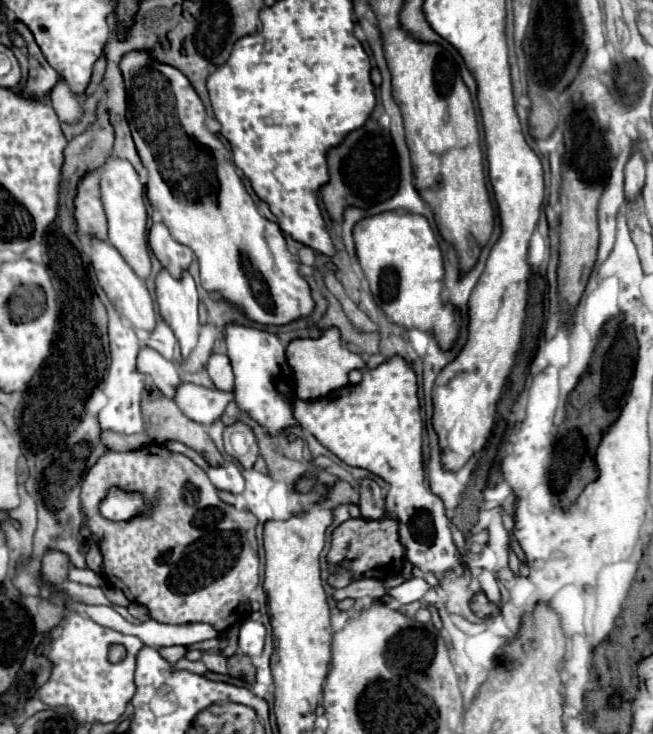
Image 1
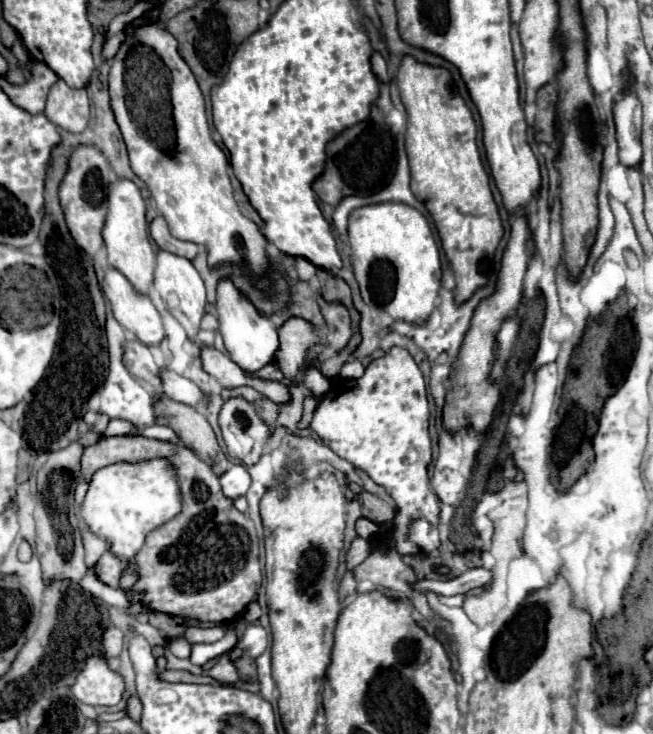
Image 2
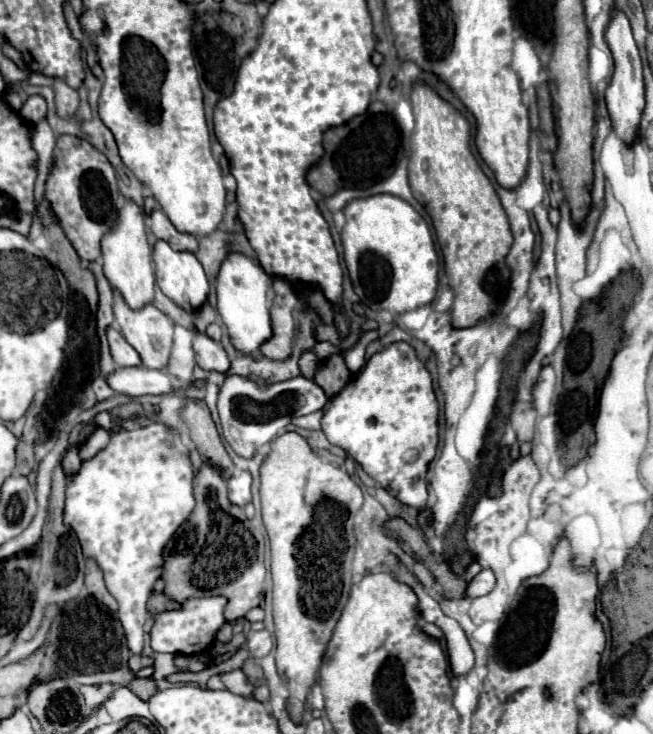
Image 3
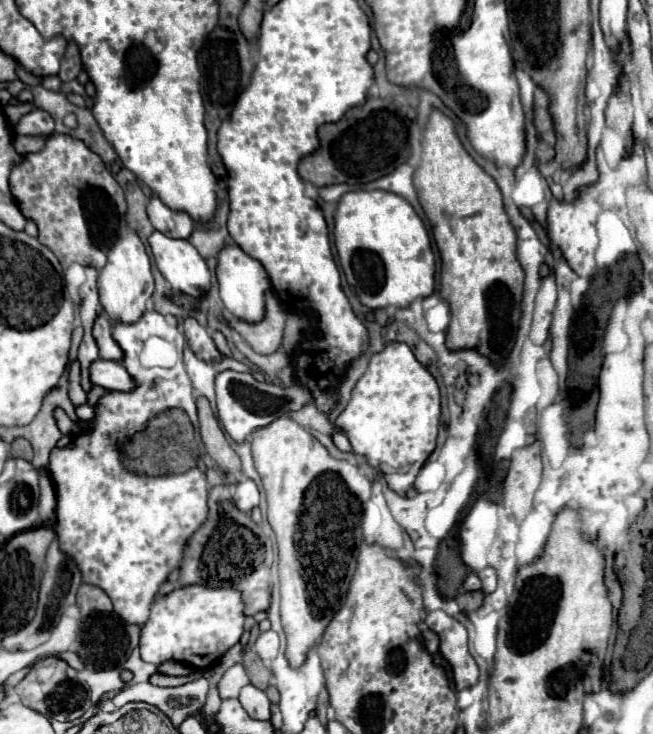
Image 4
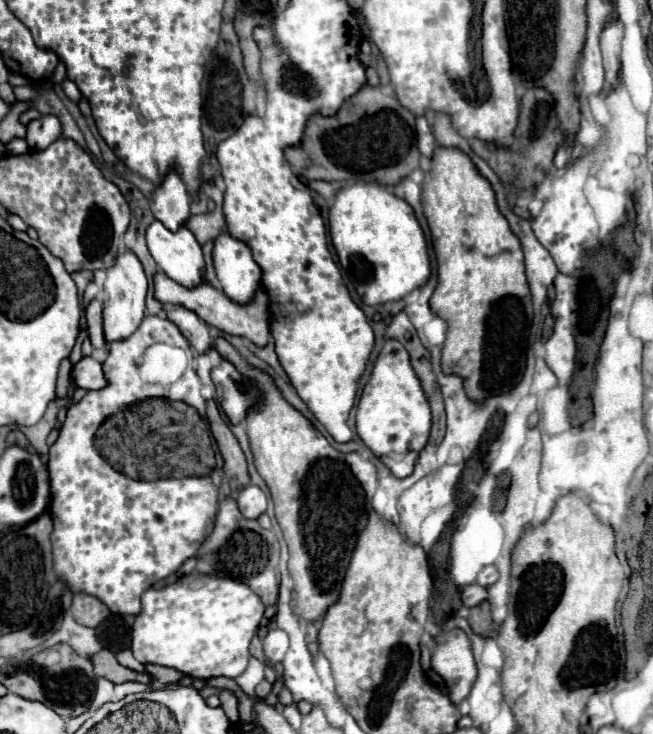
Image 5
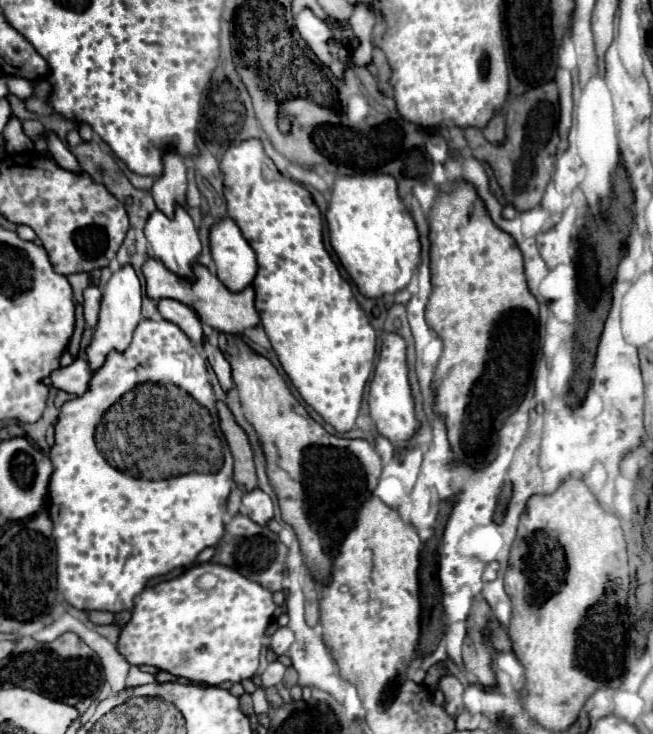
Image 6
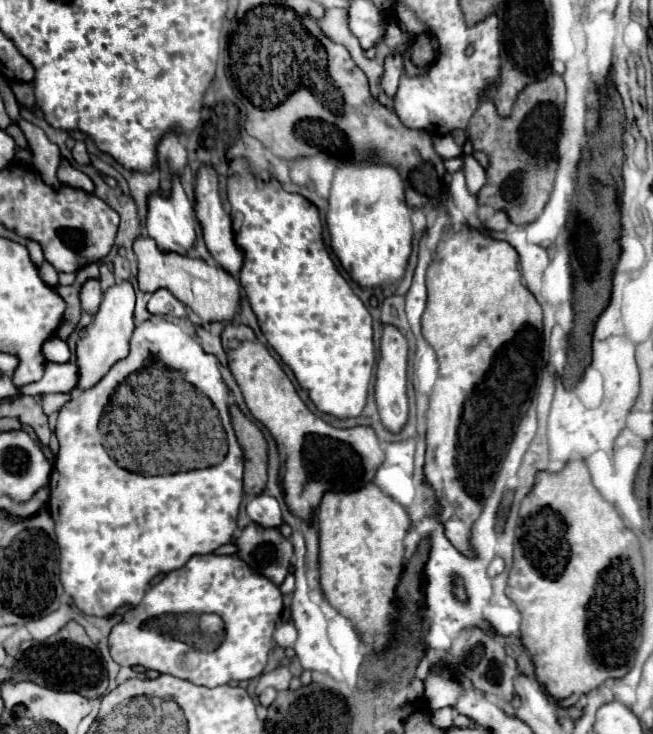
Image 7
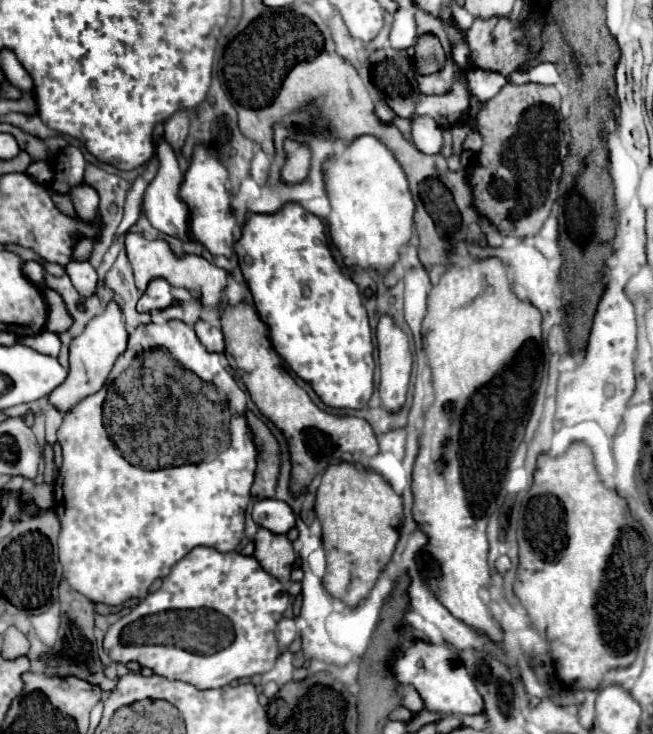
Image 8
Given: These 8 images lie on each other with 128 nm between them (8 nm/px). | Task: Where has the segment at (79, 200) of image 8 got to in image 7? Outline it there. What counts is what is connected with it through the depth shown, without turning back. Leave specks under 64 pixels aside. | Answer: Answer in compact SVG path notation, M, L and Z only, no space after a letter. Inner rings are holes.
M66 158L60 160L60 166L58 166L58 180L62 184L68 184L72 188L82 188L86 192L94 192L94 184L92 180L82 172L78 170L76 166L72 166Z

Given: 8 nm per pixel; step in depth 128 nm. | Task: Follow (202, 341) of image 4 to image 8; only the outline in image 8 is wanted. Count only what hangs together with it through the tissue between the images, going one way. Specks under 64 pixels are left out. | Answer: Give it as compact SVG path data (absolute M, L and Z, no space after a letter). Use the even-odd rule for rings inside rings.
M152 280L152 284L148 284L148 290L144 292L144 296L138 302L138 312L152 312L152 310L164 310L168 306L176 304L170 284L166 280Z

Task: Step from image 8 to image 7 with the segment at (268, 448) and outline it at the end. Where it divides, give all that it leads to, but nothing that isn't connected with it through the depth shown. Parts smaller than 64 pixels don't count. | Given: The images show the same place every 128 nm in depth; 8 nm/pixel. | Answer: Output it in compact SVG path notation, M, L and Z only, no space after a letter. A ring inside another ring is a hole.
M230 404L230 418L244 454L244 492L248 496L258 496L266 486L266 440L258 426L234 404Z

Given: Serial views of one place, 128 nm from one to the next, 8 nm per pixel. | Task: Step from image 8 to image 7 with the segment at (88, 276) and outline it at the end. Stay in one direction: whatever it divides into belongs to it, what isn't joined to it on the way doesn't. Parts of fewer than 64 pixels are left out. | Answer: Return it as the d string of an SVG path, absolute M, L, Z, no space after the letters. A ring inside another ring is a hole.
M88 280L82 286L80 292L80 300L82 300L82 310L88 314L96 314L100 300L102 300L102 290L100 290L100 282L98 280Z

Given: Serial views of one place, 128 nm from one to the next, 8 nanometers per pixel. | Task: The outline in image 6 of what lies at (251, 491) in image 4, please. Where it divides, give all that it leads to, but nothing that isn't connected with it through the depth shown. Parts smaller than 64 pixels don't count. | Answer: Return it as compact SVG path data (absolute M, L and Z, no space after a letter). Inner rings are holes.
M254 488L242 496L242 512L248 514L256 524L266 526L266 522L274 516L274 504L266 492Z

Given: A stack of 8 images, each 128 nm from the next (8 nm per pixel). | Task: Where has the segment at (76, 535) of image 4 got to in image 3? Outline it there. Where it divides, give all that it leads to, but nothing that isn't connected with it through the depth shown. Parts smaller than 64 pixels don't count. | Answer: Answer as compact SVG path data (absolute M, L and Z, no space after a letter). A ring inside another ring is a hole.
M114 290L112 308L114 308L116 322L120 324L120 330L124 332L124 338L128 340L128 344L132 344L140 352L144 366L164 368L168 362L170 344L172 344L172 330L174 330L172 320L152 304L146 304L140 310L132 310L124 302L118 290ZM152 340L162 344L160 350L152 348ZM122 420L122 430L112 434L110 436L110 444L98 452L92 460L88 462L82 462L82 468L80 472L72 478L72 482L68 482L68 492L66 492L66 510L64 510L64 520L74 528L74 532L78 534L80 538L80 544L84 548L84 554L88 558L94 558L100 568L104 570L104 580L106 580L106 588L108 592L116 598L118 602L118 616L120 616L120 606L122 606L122 626L124 626L124 632L126 632L126 642L128 642L128 648L132 654L140 654L142 648L144 648L144 620L148 618L148 610L146 610L146 602L148 598L152 596L152 586L154 582L158 580L160 576L160 564L162 564L162 548L164 544L172 538L172 532L176 532L176 528L190 516L192 508L194 508L194 496L192 496L192 476L194 476L194 468L188 460L188 448L184 444L180 433L176 432L174 428L170 426L164 426L164 424L158 424L158 422L150 422L150 420Z

